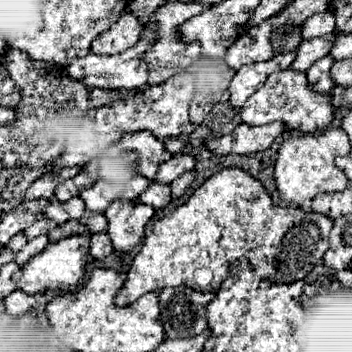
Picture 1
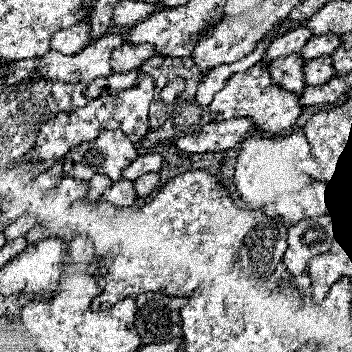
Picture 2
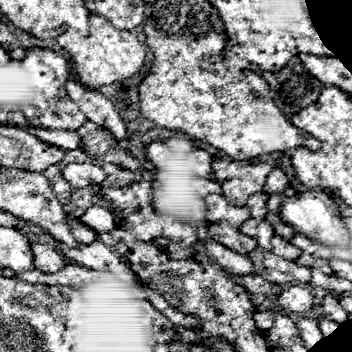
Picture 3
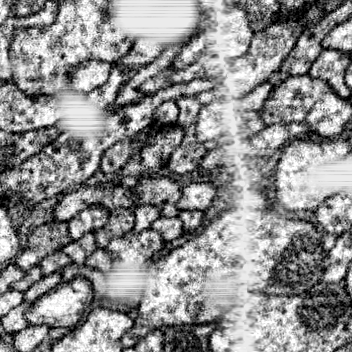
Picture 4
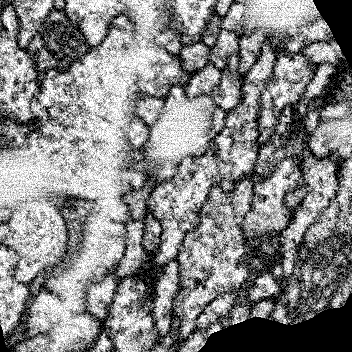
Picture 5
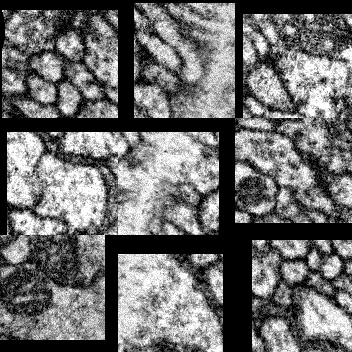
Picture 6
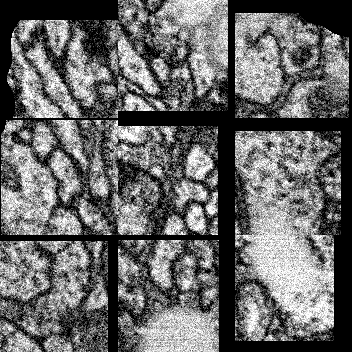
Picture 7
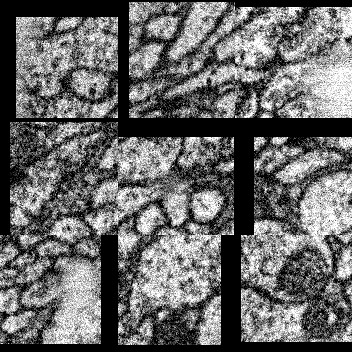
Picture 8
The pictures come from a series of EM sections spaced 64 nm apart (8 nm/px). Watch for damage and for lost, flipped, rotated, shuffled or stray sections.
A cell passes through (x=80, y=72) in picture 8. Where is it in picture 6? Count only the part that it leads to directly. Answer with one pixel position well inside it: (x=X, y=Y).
(x=263, y=84)

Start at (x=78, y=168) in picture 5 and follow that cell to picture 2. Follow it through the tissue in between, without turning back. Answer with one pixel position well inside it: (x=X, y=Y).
(x=193, y=221)

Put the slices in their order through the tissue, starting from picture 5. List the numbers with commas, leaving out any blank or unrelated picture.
5, 6, 1, 2, 3, 4, 7, 8

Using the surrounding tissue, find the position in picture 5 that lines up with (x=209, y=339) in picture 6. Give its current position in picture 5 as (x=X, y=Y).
(x=112, y=47)

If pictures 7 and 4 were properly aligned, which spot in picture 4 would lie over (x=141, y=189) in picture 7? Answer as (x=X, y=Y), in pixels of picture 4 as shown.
(x=158, y=152)

